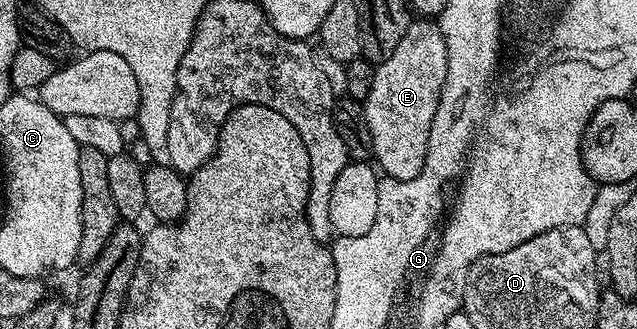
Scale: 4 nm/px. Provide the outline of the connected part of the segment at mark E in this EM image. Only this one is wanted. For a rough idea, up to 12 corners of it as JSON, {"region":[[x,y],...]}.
{"region":[[416,18],[361,103],[386,178],[421,173],[446,80],[438,22]]}

